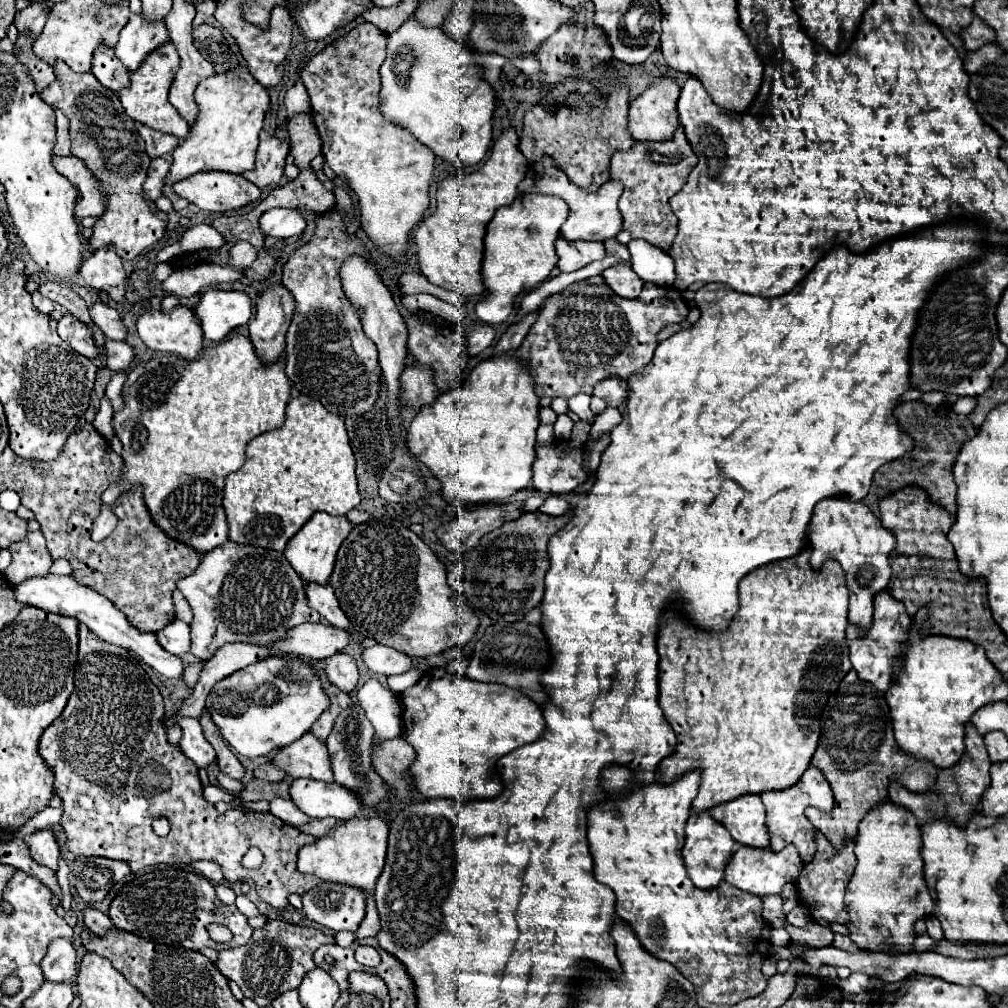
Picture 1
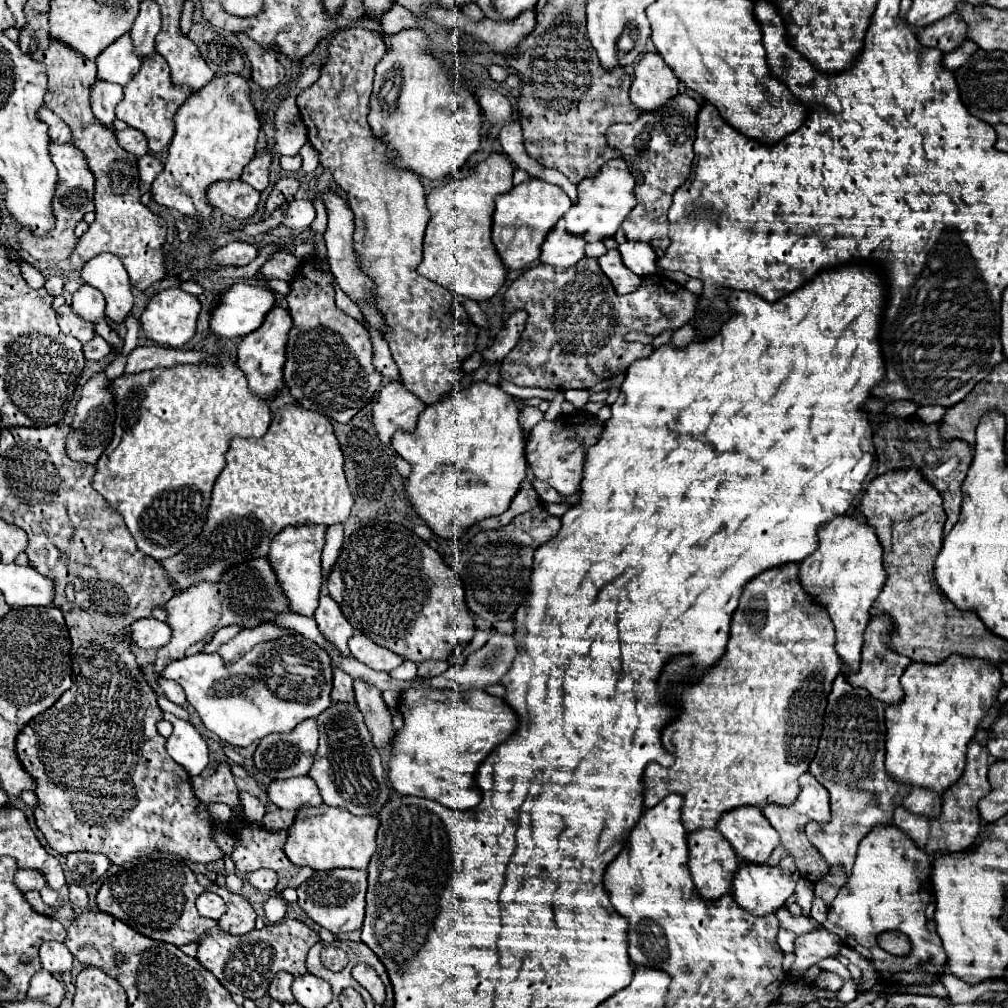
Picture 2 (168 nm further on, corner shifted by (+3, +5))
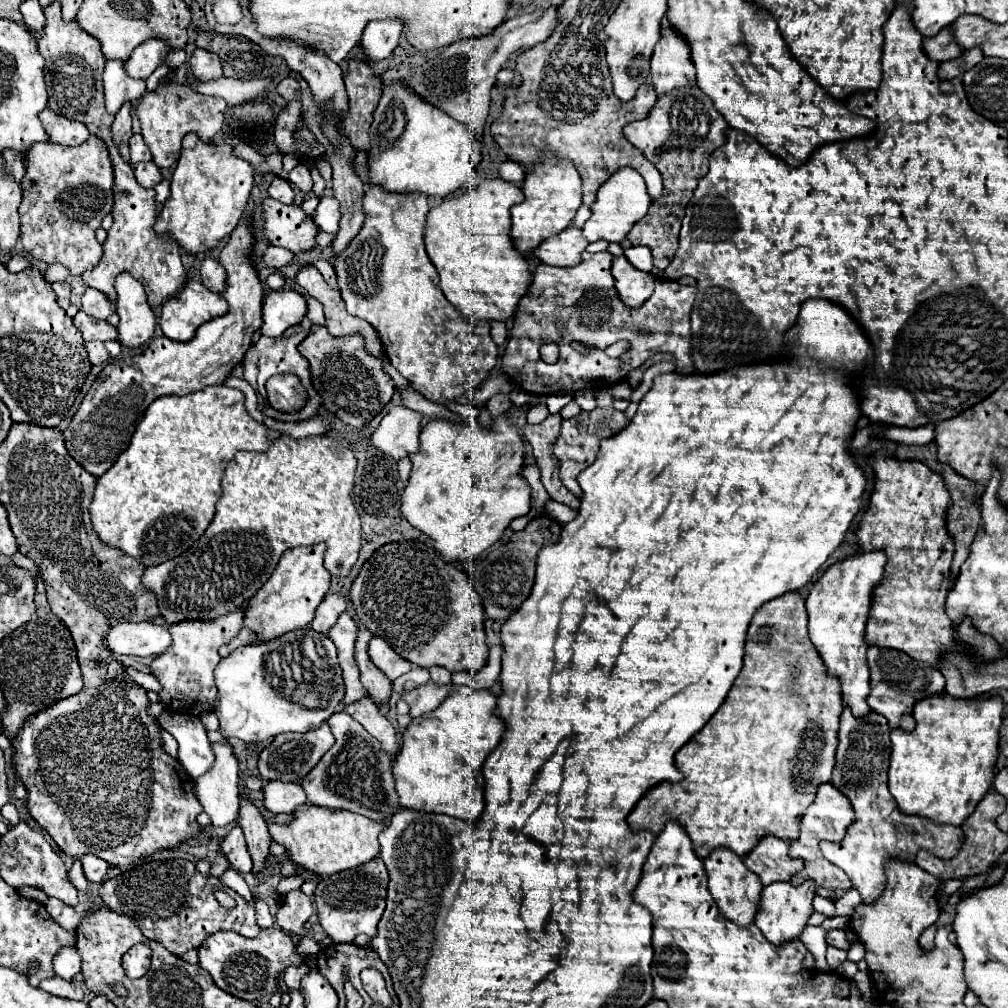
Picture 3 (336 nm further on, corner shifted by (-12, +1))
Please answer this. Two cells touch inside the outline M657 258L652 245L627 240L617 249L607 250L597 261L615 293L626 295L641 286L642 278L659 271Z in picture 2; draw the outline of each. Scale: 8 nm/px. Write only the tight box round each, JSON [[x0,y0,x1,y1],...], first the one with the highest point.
[[617,241,657,278],[597,249,642,295]]

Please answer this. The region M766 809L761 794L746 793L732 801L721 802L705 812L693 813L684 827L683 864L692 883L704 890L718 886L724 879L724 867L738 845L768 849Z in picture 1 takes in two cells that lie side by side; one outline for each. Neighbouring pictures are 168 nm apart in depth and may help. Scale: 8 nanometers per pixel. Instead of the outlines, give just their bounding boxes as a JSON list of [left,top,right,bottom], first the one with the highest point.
[[707,793,768,849],[681,811,737,890]]

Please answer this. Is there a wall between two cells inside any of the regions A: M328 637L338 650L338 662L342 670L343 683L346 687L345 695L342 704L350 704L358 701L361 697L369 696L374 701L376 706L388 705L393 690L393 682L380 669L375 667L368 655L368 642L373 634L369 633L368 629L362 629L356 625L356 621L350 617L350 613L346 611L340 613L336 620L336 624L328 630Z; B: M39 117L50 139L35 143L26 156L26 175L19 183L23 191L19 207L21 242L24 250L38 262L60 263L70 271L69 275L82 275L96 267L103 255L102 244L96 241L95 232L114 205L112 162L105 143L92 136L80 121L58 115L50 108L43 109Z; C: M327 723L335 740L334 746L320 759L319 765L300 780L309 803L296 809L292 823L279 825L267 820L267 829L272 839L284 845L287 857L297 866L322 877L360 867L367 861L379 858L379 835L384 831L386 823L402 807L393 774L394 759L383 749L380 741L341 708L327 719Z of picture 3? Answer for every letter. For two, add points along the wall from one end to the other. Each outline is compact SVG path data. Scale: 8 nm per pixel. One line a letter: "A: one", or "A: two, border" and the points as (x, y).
A: two, border (359, 629), (354, 643), (354, 658), (358, 667), (359, 681), (368, 695)
B: two, border (90, 133), (78, 145), (67, 145), (49, 141)
C: two, border (309, 802), (319, 806), (351, 810), (385, 823)

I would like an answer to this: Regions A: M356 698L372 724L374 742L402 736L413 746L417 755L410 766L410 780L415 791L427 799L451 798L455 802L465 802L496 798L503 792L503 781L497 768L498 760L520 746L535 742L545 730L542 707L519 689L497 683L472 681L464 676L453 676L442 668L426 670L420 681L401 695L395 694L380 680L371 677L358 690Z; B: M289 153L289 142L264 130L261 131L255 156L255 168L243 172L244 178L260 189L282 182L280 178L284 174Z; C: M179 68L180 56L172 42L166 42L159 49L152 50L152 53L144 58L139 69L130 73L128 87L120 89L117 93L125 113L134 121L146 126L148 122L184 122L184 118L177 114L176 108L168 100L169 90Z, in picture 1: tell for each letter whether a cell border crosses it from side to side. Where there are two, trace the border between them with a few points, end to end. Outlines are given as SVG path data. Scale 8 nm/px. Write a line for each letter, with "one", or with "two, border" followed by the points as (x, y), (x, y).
A: two, border (399, 695), (402, 709), (402, 735)
B: one
C: one

